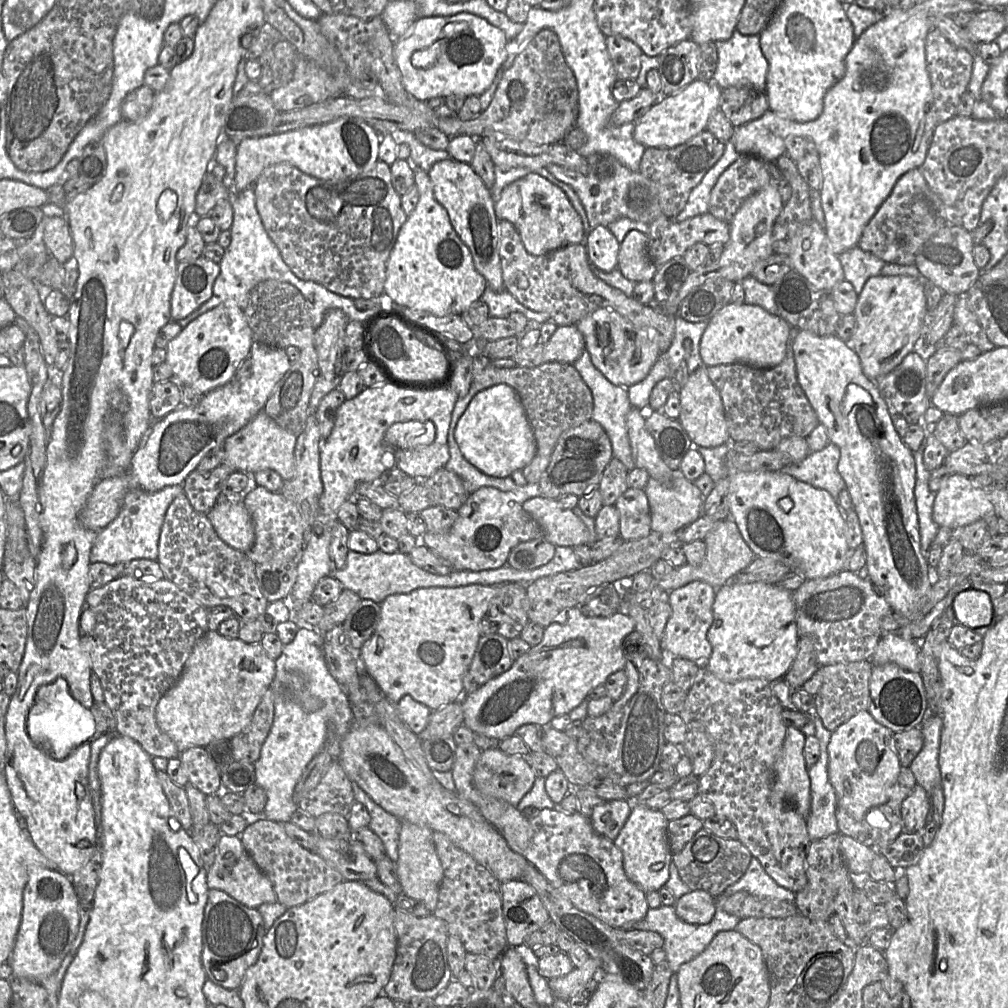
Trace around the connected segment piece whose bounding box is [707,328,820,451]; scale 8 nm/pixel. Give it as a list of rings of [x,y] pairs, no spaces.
[[[791,328],[784,360],[771,369],[734,363],[707,367],[707,374],[721,396],[732,443],[749,441],[759,450],[775,450],[785,438],[806,438],[820,423],[796,375],[793,344],[799,329]]]

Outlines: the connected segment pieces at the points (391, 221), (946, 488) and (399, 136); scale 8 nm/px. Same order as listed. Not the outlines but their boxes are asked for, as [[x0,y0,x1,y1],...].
[[254,159,408,300],[933,473,996,529],[389,130,450,173]]

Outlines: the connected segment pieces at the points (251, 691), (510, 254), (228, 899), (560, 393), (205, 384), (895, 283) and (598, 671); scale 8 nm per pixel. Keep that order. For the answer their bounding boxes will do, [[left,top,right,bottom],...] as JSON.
[[155,630,275,753],[498,220,676,353],[201,889,266,990],[472,354,593,484],[166,302,252,394],[845,276,926,381],[460,607,634,742]]

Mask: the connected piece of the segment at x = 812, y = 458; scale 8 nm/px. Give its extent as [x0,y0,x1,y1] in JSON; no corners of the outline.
[781,443,846,513]

